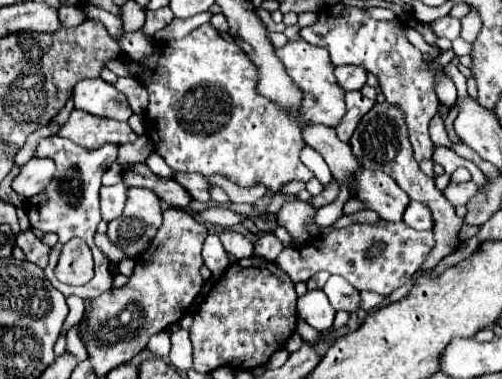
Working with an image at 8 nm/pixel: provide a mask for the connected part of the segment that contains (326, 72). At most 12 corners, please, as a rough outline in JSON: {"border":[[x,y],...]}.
{"border":[[304,40],[280,48],[304,92],[302,120],[338,126],[344,90],[328,52]]}

